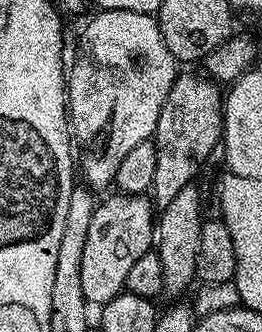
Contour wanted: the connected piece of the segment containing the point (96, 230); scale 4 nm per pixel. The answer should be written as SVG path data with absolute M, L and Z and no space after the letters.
M145 195L116 196L94 208L87 243L83 247L83 267L79 267L79 276L85 300L93 307L104 307L122 293L132 265L150 252L155 241L155 209L150 198Z

